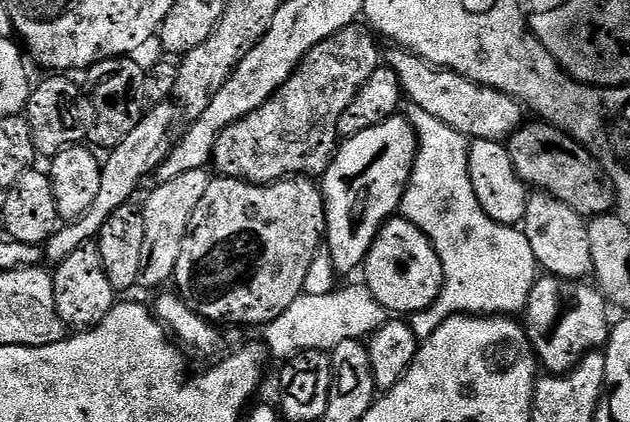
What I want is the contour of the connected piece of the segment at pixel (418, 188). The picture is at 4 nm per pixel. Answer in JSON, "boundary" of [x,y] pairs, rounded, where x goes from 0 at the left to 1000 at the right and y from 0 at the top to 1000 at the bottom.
{"boundary":[[[649,261],[644,280],[659,313],[659,365],[646,441],[635,467],[632,500],[648,526],[659,533],[692,595],[694,626],[702,635],[702,668],[690,692],[689,713],[675,732],[662,737],[651,773],[662,806],[671,808],[686,784],[717,754],[719,746],[751,751],[813,751],[830,739],[838,718],[838,697],[854,659],[854,635],[824,545],[779,528],[751,479],[740,412],[740,348],[732,322],[711,296],[702,296],[675,263]]]}

